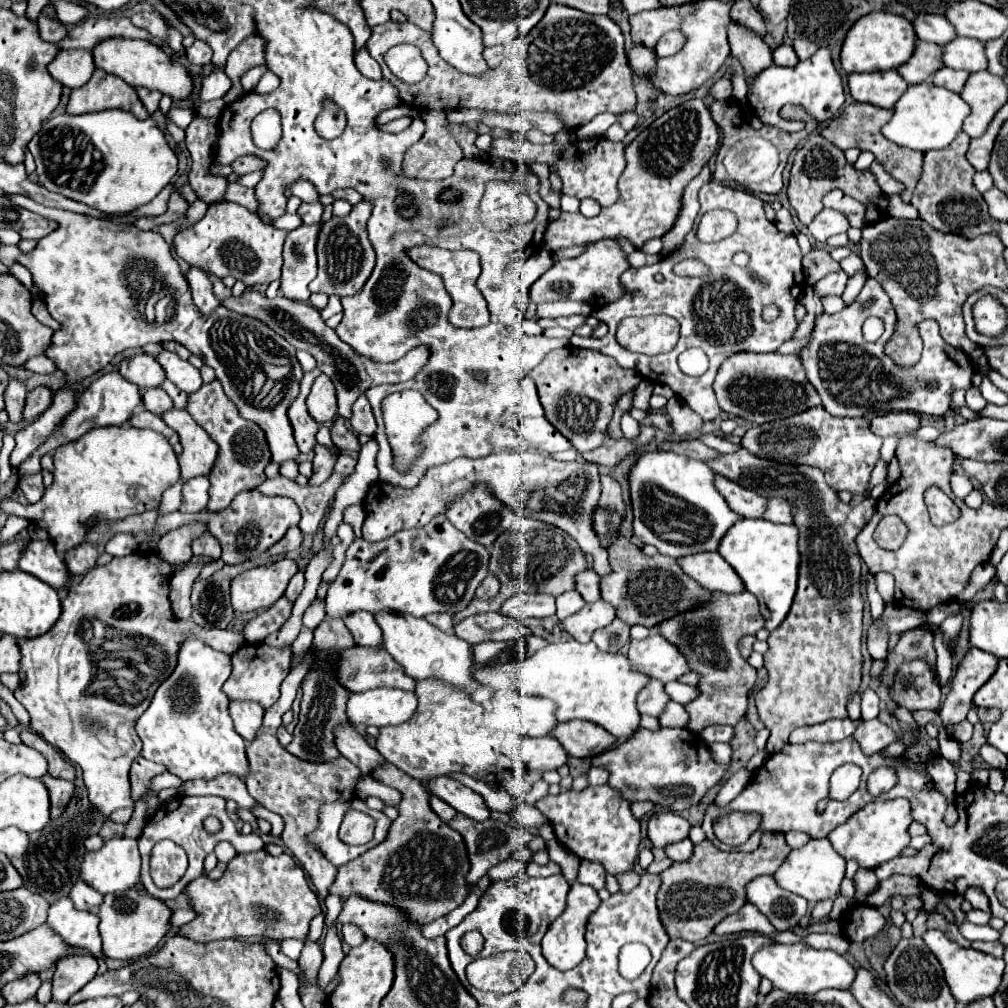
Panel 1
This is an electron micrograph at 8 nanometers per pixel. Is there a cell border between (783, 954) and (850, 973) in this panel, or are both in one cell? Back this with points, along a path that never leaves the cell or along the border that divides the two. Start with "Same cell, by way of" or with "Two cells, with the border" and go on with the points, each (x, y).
Same cell, by way of (788, 966)

